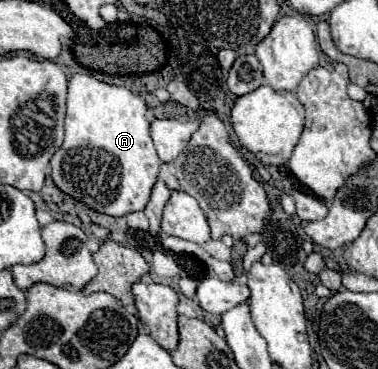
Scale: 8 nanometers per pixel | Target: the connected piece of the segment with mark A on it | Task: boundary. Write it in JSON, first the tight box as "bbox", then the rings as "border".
{"bbox":[51,73,159,217],"border":[[[93,73],[74,74],[69,79],[65,141],[51,157],[55,185],[99,213],[121,217],[145,209],[159,167],[143,97],[125,87],[103,83]]]}

